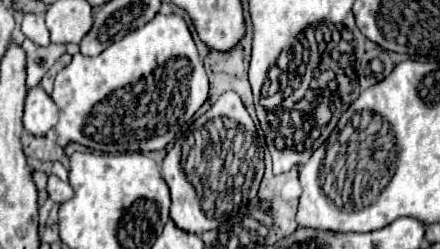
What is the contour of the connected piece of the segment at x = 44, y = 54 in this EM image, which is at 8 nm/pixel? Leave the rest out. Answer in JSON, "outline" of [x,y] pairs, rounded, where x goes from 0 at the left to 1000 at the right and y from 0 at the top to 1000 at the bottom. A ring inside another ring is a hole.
{"outline":[[[68,157],[50,173],[64,253],[59,253],[59,349],[82,349],[100,293],[136,237],[136,221],[150,205],[145,181],[109,181],[109,189],[86,189]]]}

